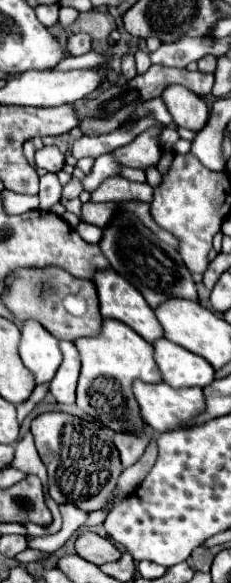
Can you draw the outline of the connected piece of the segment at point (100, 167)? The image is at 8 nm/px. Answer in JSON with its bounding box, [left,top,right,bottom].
[83,153,123,193]

